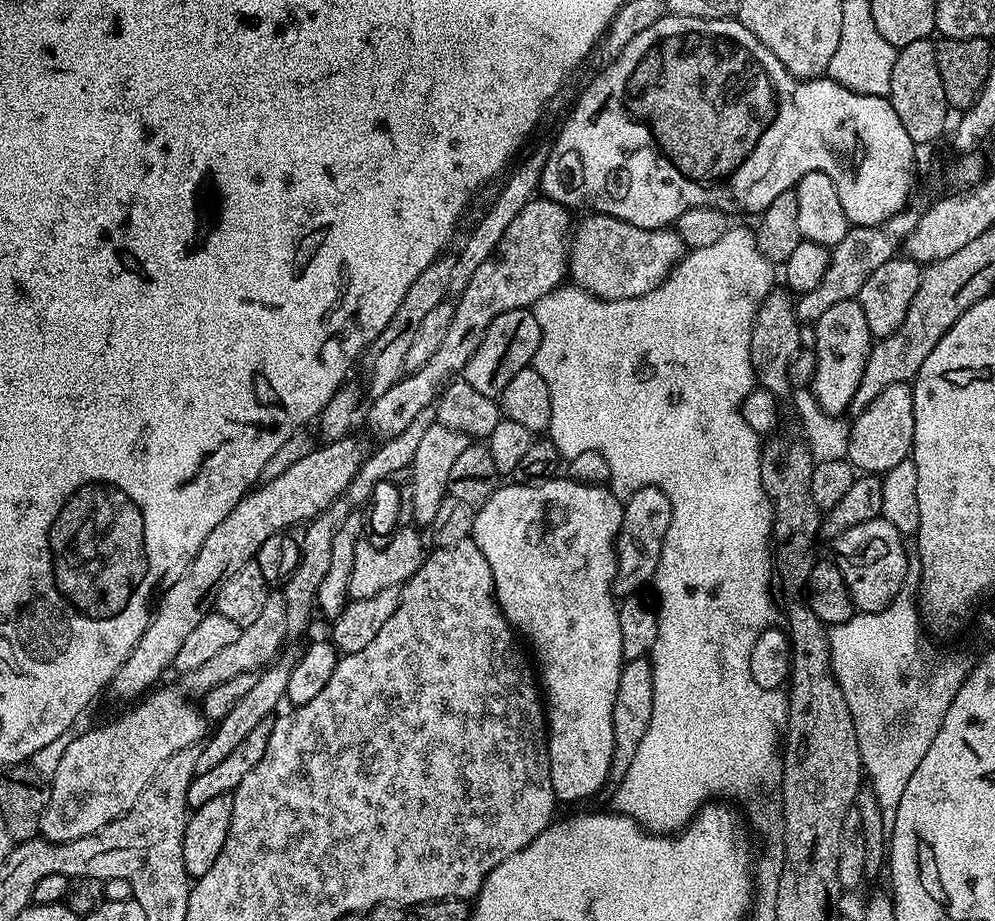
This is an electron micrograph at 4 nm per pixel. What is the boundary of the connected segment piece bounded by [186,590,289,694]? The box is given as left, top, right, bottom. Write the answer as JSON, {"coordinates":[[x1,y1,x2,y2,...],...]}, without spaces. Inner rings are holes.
{"coordinates":[[280,590,269,591,266,606,262,606,262,615,249,628,240,629,238,642,230,642,226,650,214,654,206,666,198,666,198,670,187,673,186,680,197,694,209,692,218,682,226,682,226,678,234,678,234,674,256,672,268,667,277,659,280,647,289,639,286,628,286,602]]}

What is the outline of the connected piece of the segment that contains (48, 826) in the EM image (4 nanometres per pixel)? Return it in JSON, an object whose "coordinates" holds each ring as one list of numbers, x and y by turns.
{"coordinates":[[159,688,143,699,144,704,137,703,134,706,137,708,132,709,126,716,106,725,105,728,89,727,78,738,74,738,70,746,66,746,66,754,62,754,58,770,54,770,50,778,50,798,39,831,43,839,51,840,53,844,68,844,78,838,96,835,107,824,132,809,134,802,138,802,142,790,146,790,154,774,158,774,162,762,166,762,166,758,170,758,178,750,197,747,205,739,206,720,201,709,191,708,174,689]]}

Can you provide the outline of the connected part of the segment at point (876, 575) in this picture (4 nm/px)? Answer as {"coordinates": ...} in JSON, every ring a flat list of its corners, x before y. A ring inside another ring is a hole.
{"coordinates":[[882,518,850,526,850,530,835,537,834,544,840,557,835,557,834,562,840,567,840,574,848,587,852,603,860,612,881,612,892,605,892,600,905,587,908,556,904,553,903,543,905,541,899,530]]}

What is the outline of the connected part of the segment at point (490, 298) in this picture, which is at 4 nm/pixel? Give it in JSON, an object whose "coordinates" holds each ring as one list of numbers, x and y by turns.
{"coordinates":[[535,198,522,207,522,212,507,227,492,256,486,258,486,262,478,267,474,278,471,278,470,284,466,286,465,292,455,301,456,309,450,326,446,330,446,338,442,338,442,346,438,346,434,358,430,358,430,362,426,362,426,366,422,366,418,371,401,376,400,381,390,386,390,390,386,390,386,394,371,397,372,405,368,408,368,428,377,436,377,441,383,442,400,431,406,430,406,426,417,417,421,410,433,407,438,393,449,379,448,372,463,373,466,362,470,362,470,354,474,354,474,350,482,346,482,338,486,338,490,330,490,322,494,322,498,314,506,314,506,310,519,308,531,309,543,296,561,287,563,280,560,279,569,275,568,246,570,229,573,227,574,220,568,216,571,216,569,209,547,198]]}

